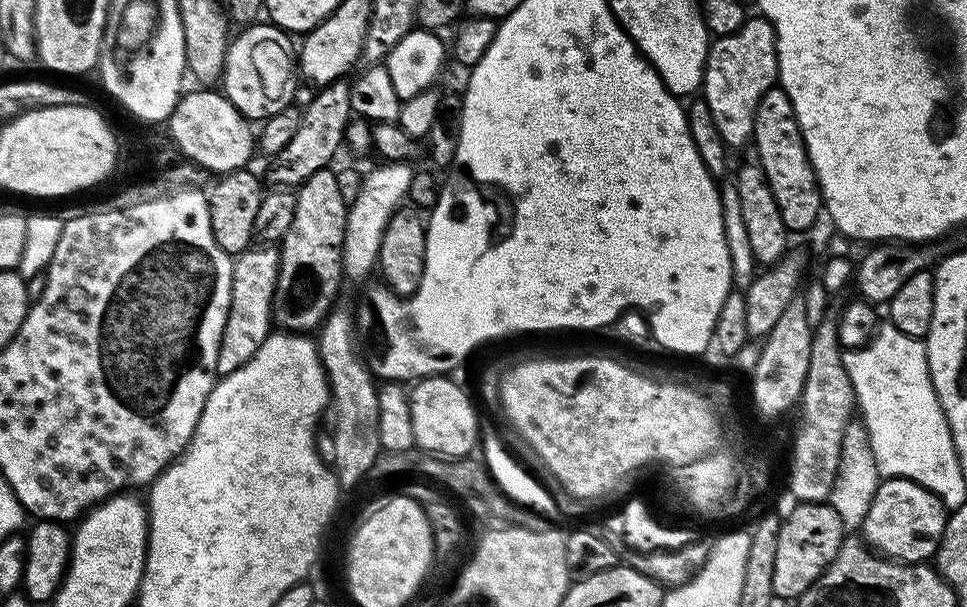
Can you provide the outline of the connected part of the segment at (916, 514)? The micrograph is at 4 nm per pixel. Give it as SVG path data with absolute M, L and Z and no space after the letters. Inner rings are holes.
M901 476L884 478L879 481L877 492L874 494L870 508L865 514L862 525L862 539L873 553L891 561L899 561L905 564L917 562L928 562L936 555L940 549L940 539L946 530L950 512L944 504L930 490L926 490L918 482L907 480Z

